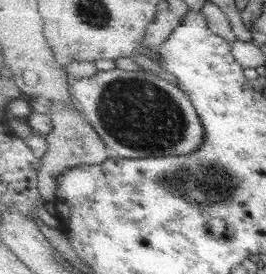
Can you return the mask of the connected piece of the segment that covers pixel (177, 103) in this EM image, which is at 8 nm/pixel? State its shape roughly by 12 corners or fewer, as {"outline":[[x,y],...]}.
{"outline":[[146,70],[74,80],[81,111],[117,157],[189,154],[194,102]]}

